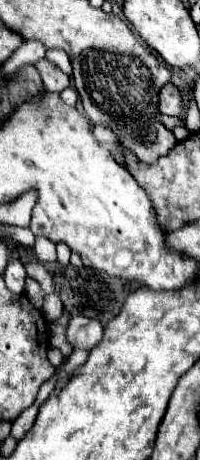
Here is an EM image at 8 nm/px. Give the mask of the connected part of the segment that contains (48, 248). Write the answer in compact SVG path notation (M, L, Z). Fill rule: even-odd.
M36 237L34 253L36 253L38 261L42 261L42 263L55 262L57 260L56 245L52 241L48 241L46 237Z

